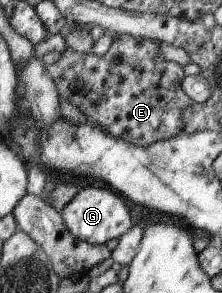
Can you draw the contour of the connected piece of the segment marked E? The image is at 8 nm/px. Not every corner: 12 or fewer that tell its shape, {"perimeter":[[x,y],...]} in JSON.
{"perimeter":[[117,34],[102,56],[45,65],[60,98],[148,146],[193,103],[159,44]]}

